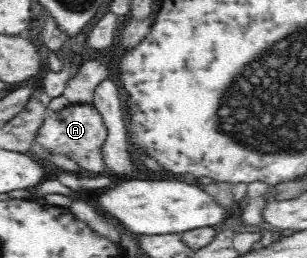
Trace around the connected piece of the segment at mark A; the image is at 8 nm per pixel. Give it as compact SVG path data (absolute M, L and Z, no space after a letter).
M77 103L70 104L58 112L48 110L36 141L48 154L64 154L84 170L94 172L94 176L98 176L100 172L104 174L109 172L102 157L102 148L106 138L107 129L96 107L89 103Z

